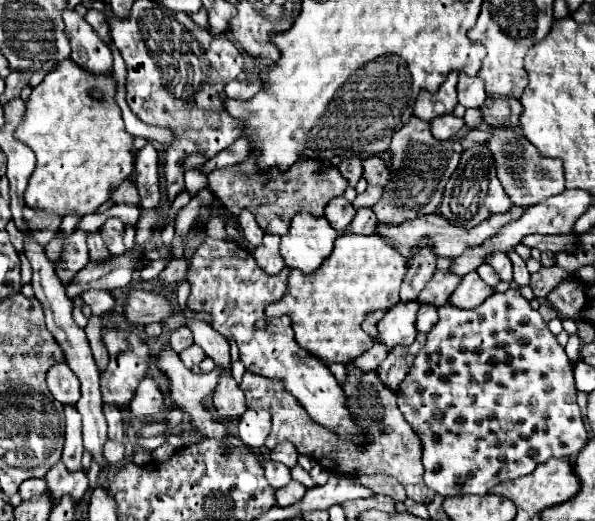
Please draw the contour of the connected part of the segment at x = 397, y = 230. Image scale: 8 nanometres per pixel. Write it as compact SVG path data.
M514 206L508 214L496 214L496 216L488 218L488 220L484 220L480 226L470 228L470 230L464 230L464 228L460 228L460 226L452 226L448 220L444 220L444 218L442 218L442 214L430 214L430 216L420 216L420 218L416 218L416 220L402 222L400 226L378 224L378 226L376 226L376 234L380 234L386 242L392 242L392 244L396 246L396 250L400 250L400 254L404 254L404 258L408 260L408 264L410 264L410 260L412 260L412 254L416 254L416 250L420 248L420 244L422 244L424 240L430 240L430 244L432 244L432 252L436 254L436 258L456 258L456 256L460 256L466 248L472 248L472 246L480 246L480 244L484 244L484 240L488 240L490 236L494 236L494 234L496 234L496 232L498 232L504 224L508 224L508 222L512 222L512 220L520 218L524 210L526 210L526 208L516 208L516 206Z

